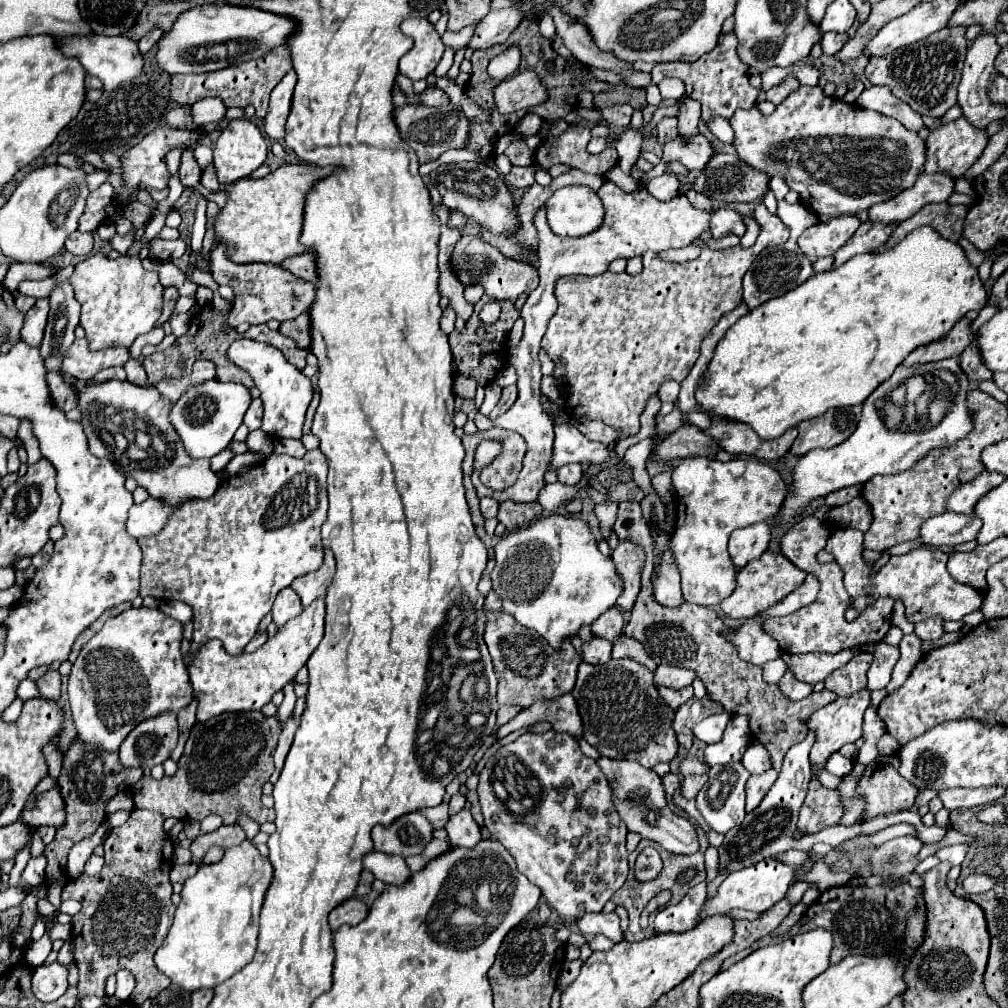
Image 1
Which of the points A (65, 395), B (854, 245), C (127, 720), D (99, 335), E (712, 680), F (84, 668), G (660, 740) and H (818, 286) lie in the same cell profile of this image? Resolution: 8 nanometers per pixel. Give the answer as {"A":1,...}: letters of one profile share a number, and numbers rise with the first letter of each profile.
{"A":1,"B":2,"C":3,"D":4,"E":5,"F":3,"G":6,"H":7}

